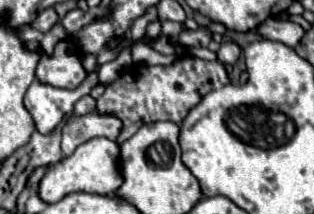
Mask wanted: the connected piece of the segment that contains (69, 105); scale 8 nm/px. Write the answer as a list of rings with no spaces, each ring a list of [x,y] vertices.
[[[90,72],[86,80],[74,90],[60,90],[54,86],[44,86],[34,80],[26,92],[24,106],[30,112],[36,130],[40,134],[52,132],[60,124],[60,120],[72,112],[74,104],[82,96],[86,96],[96,84],[98,84],[98,72]]]

